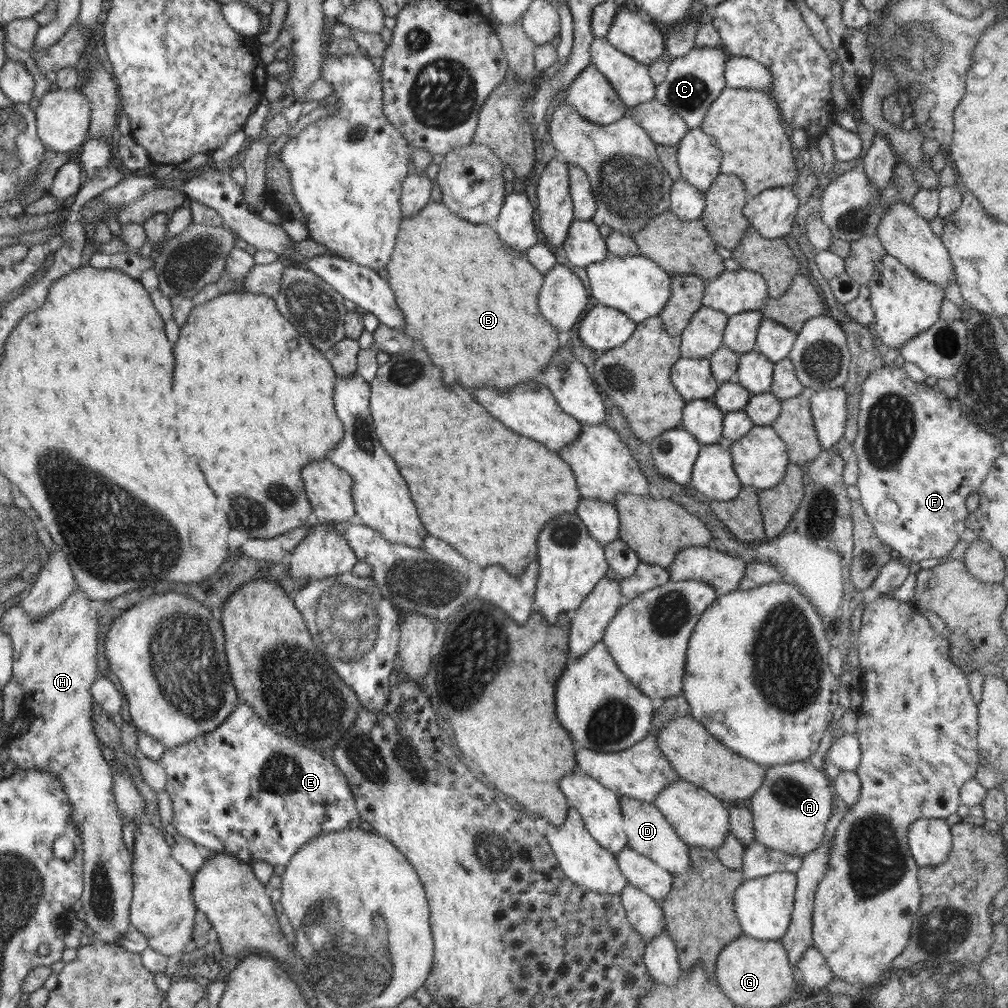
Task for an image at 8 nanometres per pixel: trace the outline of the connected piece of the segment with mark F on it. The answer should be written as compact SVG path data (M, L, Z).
M900 363L870 372L870 376L864 380L861 386L861 397L857 414L857 435L853 440L852 446L859 468L858 480L855 484L860 492L859 501L864 507L864 512L868 515L869 521L873 524L876 536L884 544L890 546L892 550L897 550L900 556L908 558L911 562L928 565L945 560L950 551L958 544L960 534L966 530L965 524L968 518L968 510L966 509L965 500L969 494L978 490L978 487L982 484L988 472L990 472L994 461L1003 454L1001 442L999 438L972 424L962 414L958 402L949 399L943 394L938 385L929 386L924 382L911 380L905 370L902 369Z

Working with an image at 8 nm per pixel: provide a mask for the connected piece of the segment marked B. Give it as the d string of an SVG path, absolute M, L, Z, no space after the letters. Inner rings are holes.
M433 200L418 214L401 220L396 240L385 269L398 308L405 318L404 334L424 344L432 362L442 368L446 384L470 388L494 386L504 392L520 382L540 379L540 370L546 368L560 348L560 342L556 330L538 312L543 274L527 259L526 252L508 246L493 226L472 224L454 214L443 202Z

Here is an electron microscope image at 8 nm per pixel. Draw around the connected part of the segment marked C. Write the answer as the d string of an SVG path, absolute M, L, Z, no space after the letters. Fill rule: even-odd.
M696 45L681 57L669 58L664 84L657 86L655 99L678 114L689 129L699 129L706 118L710 106L726 88L724 78L726 54L720 47L700 47Z

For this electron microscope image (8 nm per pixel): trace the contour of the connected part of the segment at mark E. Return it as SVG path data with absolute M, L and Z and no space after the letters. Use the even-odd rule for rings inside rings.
M244 702L238 703L238 708L226 718L222 726L218 726L218 728L213 731L204 733L202 736L194 738L193 741L186 742L186 744L177 746L176 748L167 748L162 753L159 763L166 771L165 790L168 791L172 800L172 824L174 828L176 828L177 833L200 846L206 847L206 850L210 852L229 854L247 865L264 860L264 862L268 862L268 864L272 866L275 864L286 866L290 858L294 856L294 853L297 853L306 842L311 841L311 838L316 837L317 834L342 829L358 829L361 822L361 816L358 814L349 782L345 780L345 774L342 774L342 771L335 763L330 759L324 758L318 751L312 750L272 730L261 718L258 718L252 711L252 708L247 706Z

